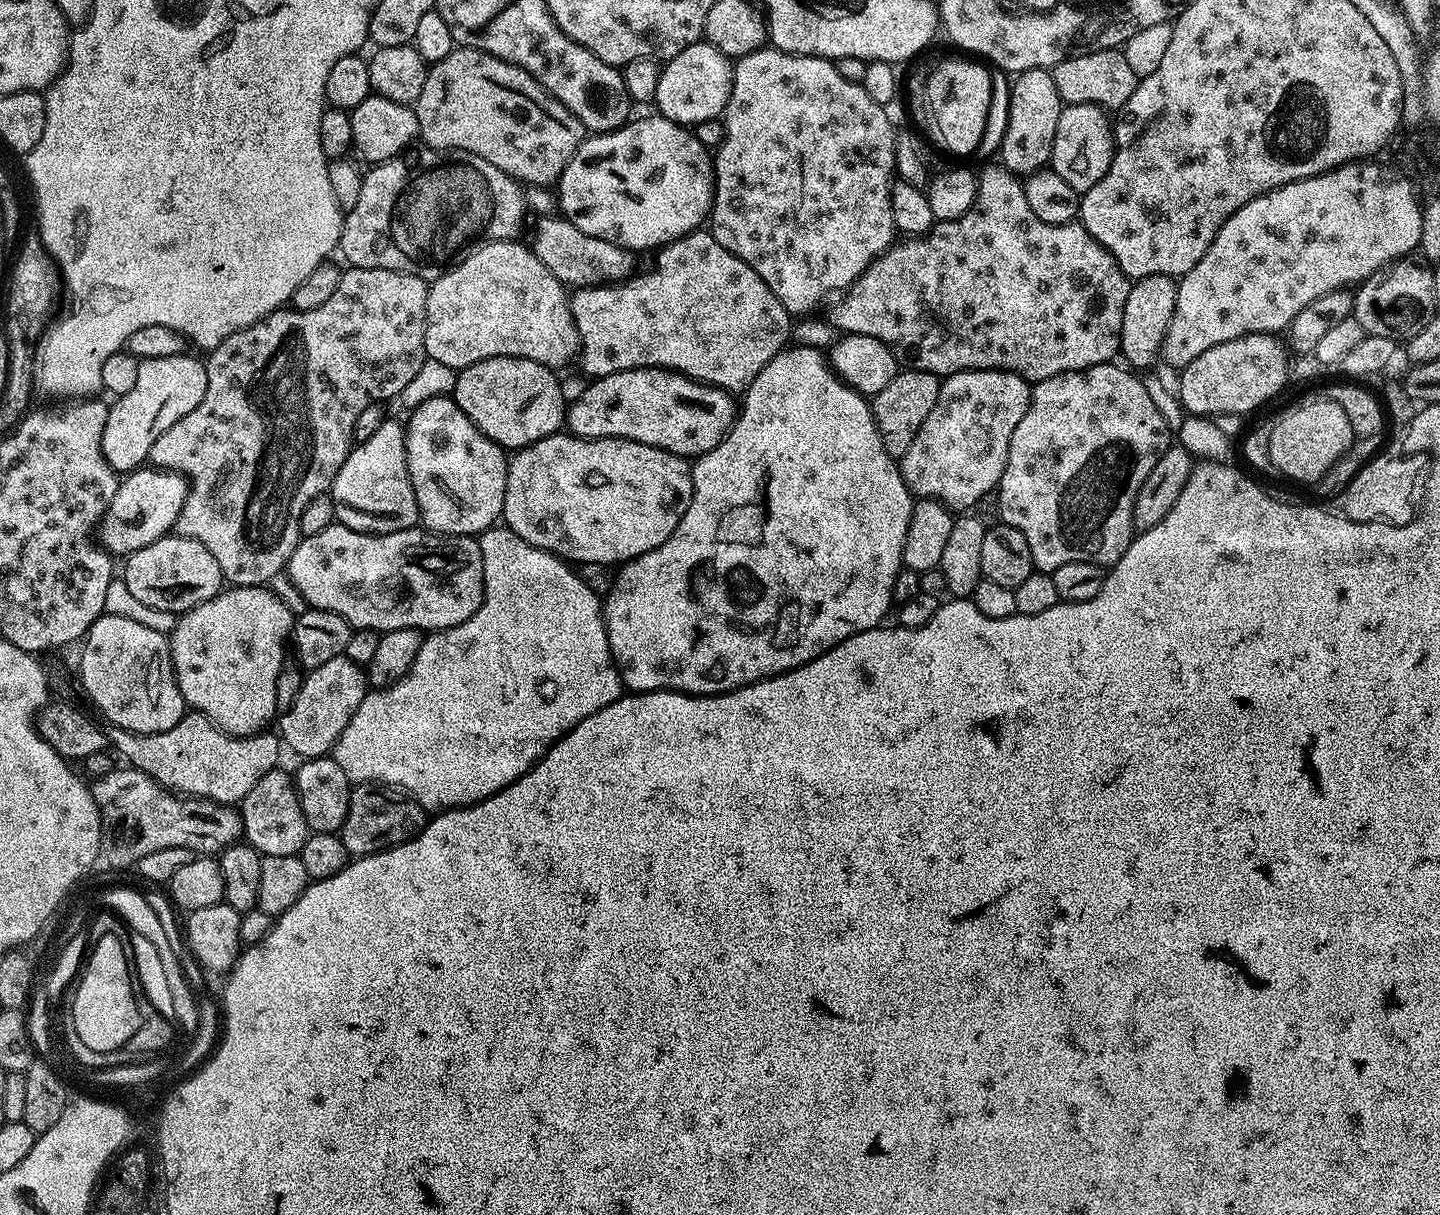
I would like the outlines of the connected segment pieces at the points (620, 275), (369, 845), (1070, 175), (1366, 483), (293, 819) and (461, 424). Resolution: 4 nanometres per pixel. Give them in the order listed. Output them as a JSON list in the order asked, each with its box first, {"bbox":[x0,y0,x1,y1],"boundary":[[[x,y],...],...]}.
[{"bbox":[530,215,638,289],"boundary":[[[563,215],[542,216],[535,222],[537,223],[536,237],[530,240],[532,251],[546,266],[546,270],[550,270],[550,274],[554,274],[554,278],[558,278],[561,284],[569,289],[611,286],[625,280],[631,280],[637,271],[636,260],[638,260],[638,256],[631,248],[623,248],[614,242],[606,242],[602,238],[590,238],[590,234],[582,234],[582,230],[578,230],[578,226],[565,220]]]},{"bbox":[338,784,426,857],"boundary":[[[356,784],[350,794],[346,822],[338,833],[349,857],[373,856],[375,852],[405,844],[420,835],[426,823],[424,808],[407,792],[390,784]]]},{"bbox":[1050,104,1114,194],"boundary":[[[1070,104],[1060,109],[1058,130],[1054,130],[1054,146],[1050,167],[1077,194],[1090,190],[1108,173],[1114,151],[1114,128],[1108,125],[1109,113],[1099,104]]]},{"bbox":[1335,455,1421,524],"boundary":[[[1377,455],[1353,477],[1352,481],[1335,497],[1335,511],[1354,522],[1378,520],[1386,524],[1409,524],[1417,515],[1416,479],[1420,476],[1421,457]]]},{"bbox":[238,767,310,856],"boundary":[[[283,767],[270,769],[258,782],[254,782],[254,790],[246,794],[238,811],[242,821],[242,836],[261,856],[299,856],[302,846],[310,835],[306,818],[302,814],[302,806],[298,798],[296,782],[291,771],[283,772]]]},{"bbox":[404,396,509,537],"boundary":[[[439,396],[438,398],[430,398],[430,402],[422,402],[416,408],[411,409],[409,420],[406,420],[404,429],[404,450],[406,452],[406,463],[408,463],[408,473],[410,474],[410,482],[412,489],[416,495],[416,501],[420,507],[420,524],[427,531],[446,536],[475,536],[479,537],[480,533],[487,528],[493,527],[503,517],[504,499],[506,498],[506,478],[508,477],[509,457],[506,455],[505,449],[496,444],[490,438],[486,438],[486,434],[482,434],[478,430],[478,426],[474,426],[474,422],[470,422],[470,418],[466,418],[466,414],[462,414],[462,410],[456,405],[455,400],[451,396]]]}]

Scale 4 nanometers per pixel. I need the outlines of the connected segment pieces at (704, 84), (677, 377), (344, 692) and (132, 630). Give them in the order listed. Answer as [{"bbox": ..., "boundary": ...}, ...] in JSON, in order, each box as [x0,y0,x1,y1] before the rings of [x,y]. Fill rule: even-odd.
[{"bbox":[655,42,733,126],"boundary":[[[697,42],[686,46],[686,50],[671,57],[660,69],[655,111],[675,124],[685,126],[723,117],[732,93],[733,67],[733,61],[723,56],[712,44]]]},{"bbox":[566,368,738,458],"boundary":[[[635,368],[593,379],[592,384],[566,408],[566,428],[583,440],[615,436],[637,440],[675,456],[699,458],[724,440],[738,415],[733,397],[722,388],[702,384],[666,368]]]},{"bbox":[278,655,370,758],"boundary":[[[345,655],[330,658],[330,662],[311,669],[305,676],[308,677],[301,682],[292,700],[292,709],[279,717],[278,735],[283,747],[297,752],[300,758],[326,756],[335,749],[342,730],[354,718],[354,710],[358,710],[362,698],[370,691],[368,677],[361,665]]]},{"bbox":[80,613,186,736],"boundary":[[[105,613],[100,616],[88,628],[87,636],[83,637],[84,653],[80,656],[80,684],[84,687],[86,695],[92,699],[93,704],[100,710],[103,718],[107,723],[121,727],[122,730],[137,732],[145,736],[146,734],[158,734],[162,730],[170,730],[170,726],[174,726],[184,715],[186,715],[186,705],[184,703],[184,695],[176,686],[175,672],[172,664],[171,643],[169,637],[160,631],[152,630],[148,626],[143,626],[140,622],[134,622],[133,619],[122,618],[120,615],[110,615]]]}]

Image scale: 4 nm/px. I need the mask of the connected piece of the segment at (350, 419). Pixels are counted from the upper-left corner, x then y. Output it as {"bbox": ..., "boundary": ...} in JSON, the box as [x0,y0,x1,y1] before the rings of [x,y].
{"bbox":[148,267,429,588],"boundary":[[[349,267],[341,271],[338,290],[318,310],[298,312],[291,306],[277,308],[264,320],[254,322],[241,332],[230,334],[218,347],[211,349],[206,356],[206,394],[202,394],[202,402],[186,414],[186,418],[178,418],[154,446],[150,446],[148,460],[157,469],[179,472],[187,481],[188,493],[182,510],[176,519],[175,535],[194,538],[214,554],[218,566],[222,570],[225,581],[229,585],[242,588],[255,588],[267,585],[274,577],[285,571],[288,559],[294,554],[302,539],[300,519],[302,510],[310,503],[310,498],[325,495],[331,489],[334,478],[346,462],[349,452],[354,447],[352,427],[358,422],[358,414],[366,410],[366,406],[377,402],[388,402],[388,399],[399,397],[400,391],[410,383],[410,378],[418,374],[424,355],[424,335],[426,334],[426,298],[429,281],[418,278],[414,274],[395,272],[394,270],[370,270],[369,268]]]}

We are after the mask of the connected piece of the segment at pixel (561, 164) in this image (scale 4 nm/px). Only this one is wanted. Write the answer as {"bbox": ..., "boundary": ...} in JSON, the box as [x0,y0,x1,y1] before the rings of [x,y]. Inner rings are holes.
{"bbox":[414,47,586,186],"boundary":[[[453,47],[446,58],[431,65],[414,107],[420,127],[419,139],[427,147],[438,152],[469,152],[486,158],[490,166],[498,166],[498,170],[524,186],[555,185],[586,138],[583,122],[545,92],[525,68],[473,48]]]}

